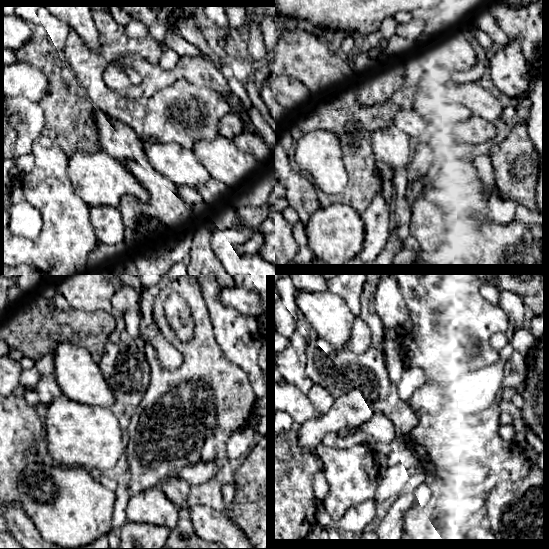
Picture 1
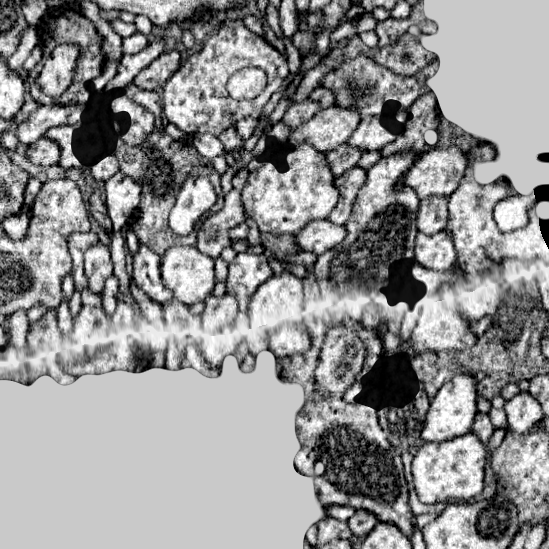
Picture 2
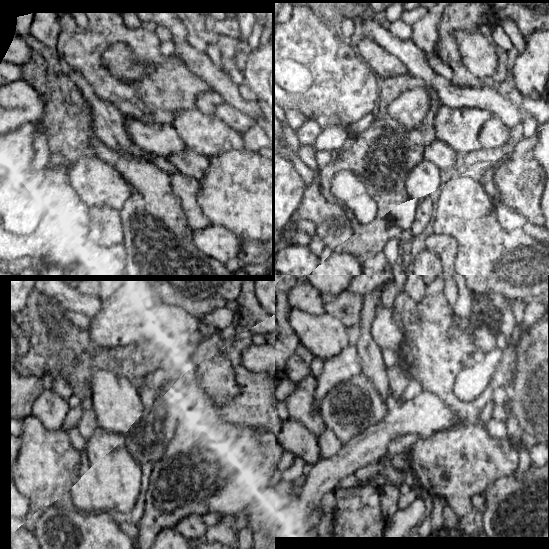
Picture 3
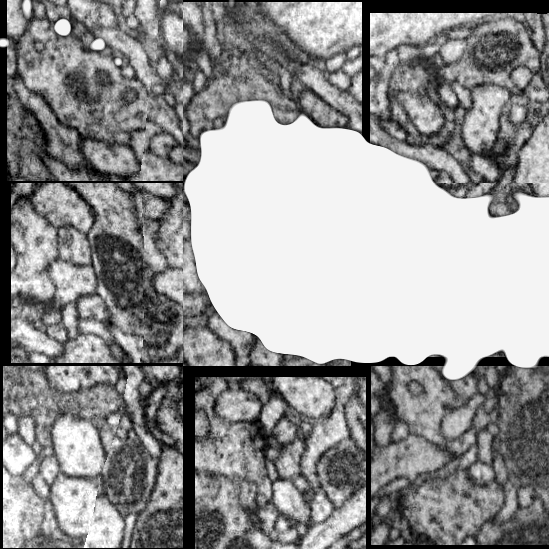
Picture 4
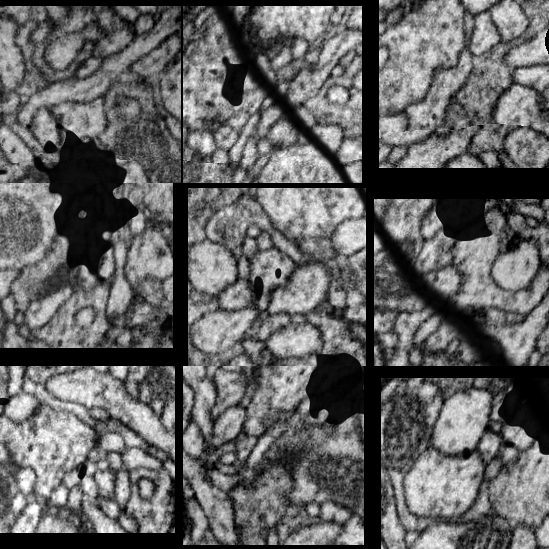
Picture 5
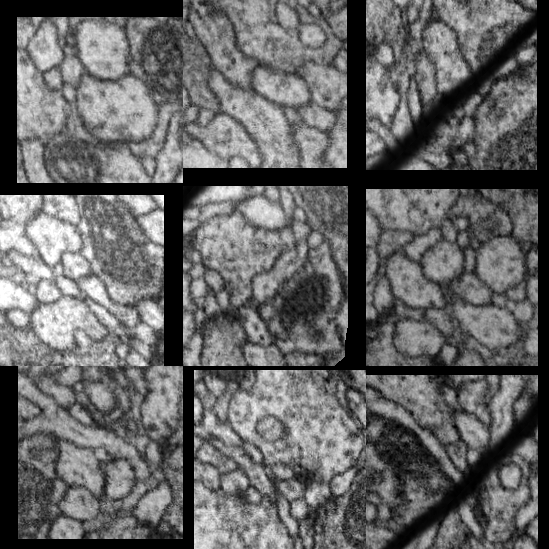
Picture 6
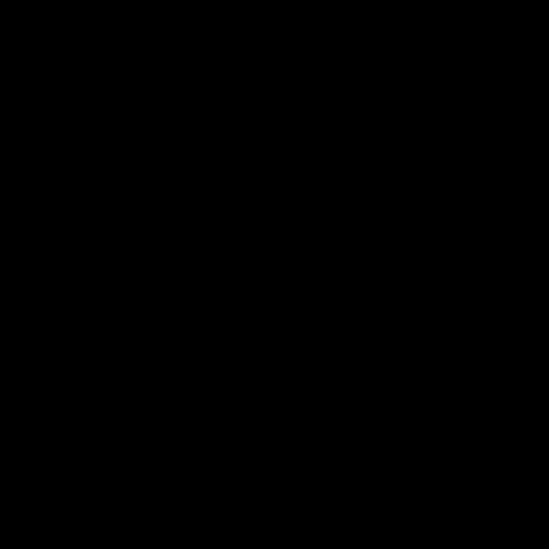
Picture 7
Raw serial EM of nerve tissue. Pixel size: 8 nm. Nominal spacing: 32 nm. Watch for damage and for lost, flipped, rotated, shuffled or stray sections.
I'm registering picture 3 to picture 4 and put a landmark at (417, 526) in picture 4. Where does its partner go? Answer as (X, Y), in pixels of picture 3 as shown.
(429, 481)

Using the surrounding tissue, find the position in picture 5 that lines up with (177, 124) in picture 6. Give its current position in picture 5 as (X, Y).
(387, 493)

